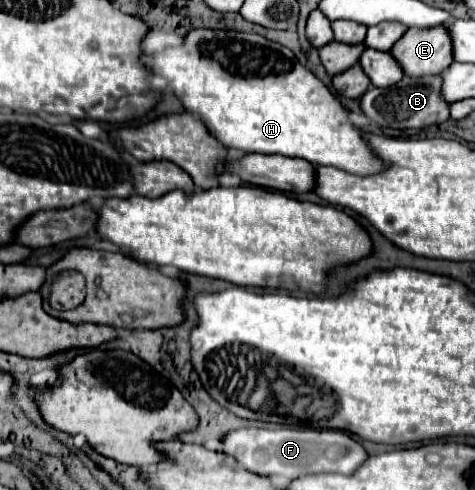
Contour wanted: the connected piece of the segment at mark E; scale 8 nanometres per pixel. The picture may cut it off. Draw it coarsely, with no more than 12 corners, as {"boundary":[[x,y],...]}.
{"boundary":[[444,25],[408,29],[390,55],[408,77],[452,63]]}

